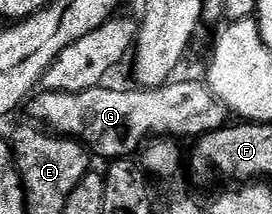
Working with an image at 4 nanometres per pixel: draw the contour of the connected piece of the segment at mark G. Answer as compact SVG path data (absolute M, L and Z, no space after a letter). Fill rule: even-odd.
M173 80L153 90L131 88L132 90L111 90L108 84L86 88L82 92L62 92L61 90L44 90L31 99L32 114L39 125L70 138L83 142L93 155L103 160L130 158L141 153L142 147L153 140L195 140L202 134L209 134L229 125L230 112L214 96L207 81L180 82Z

